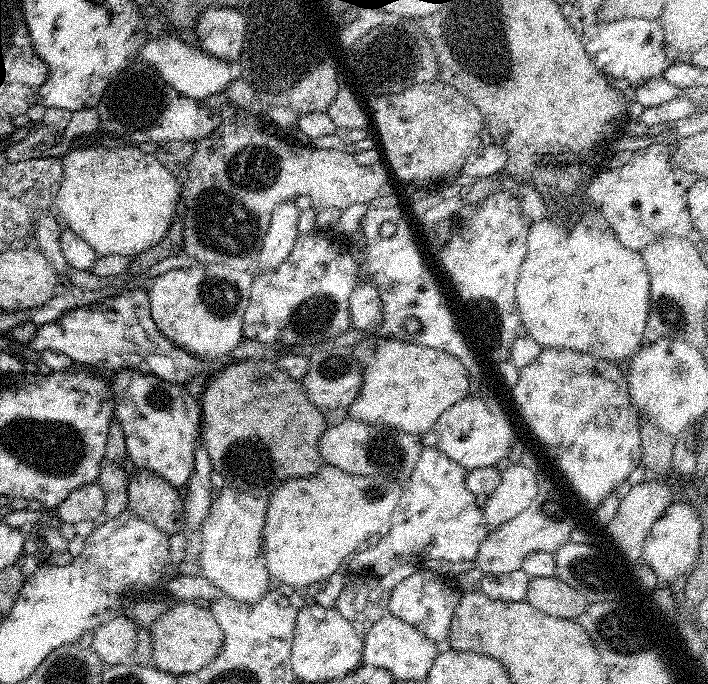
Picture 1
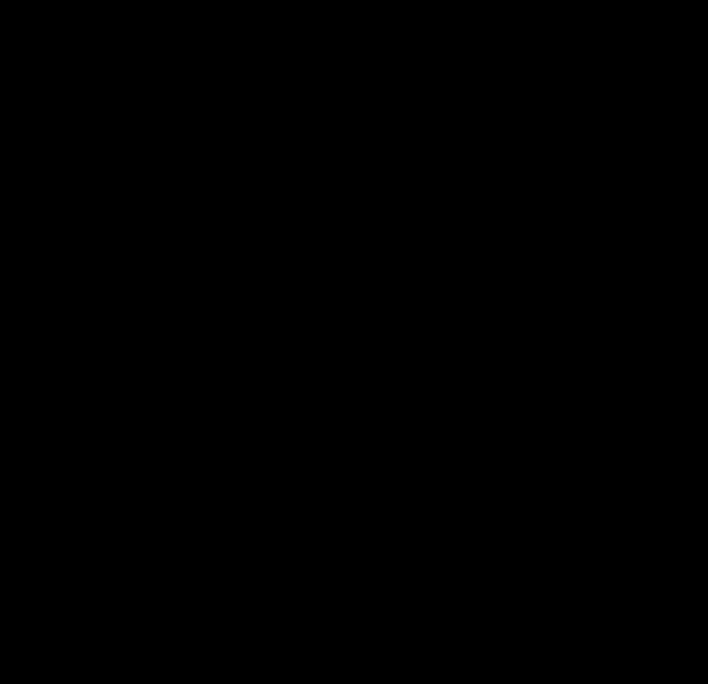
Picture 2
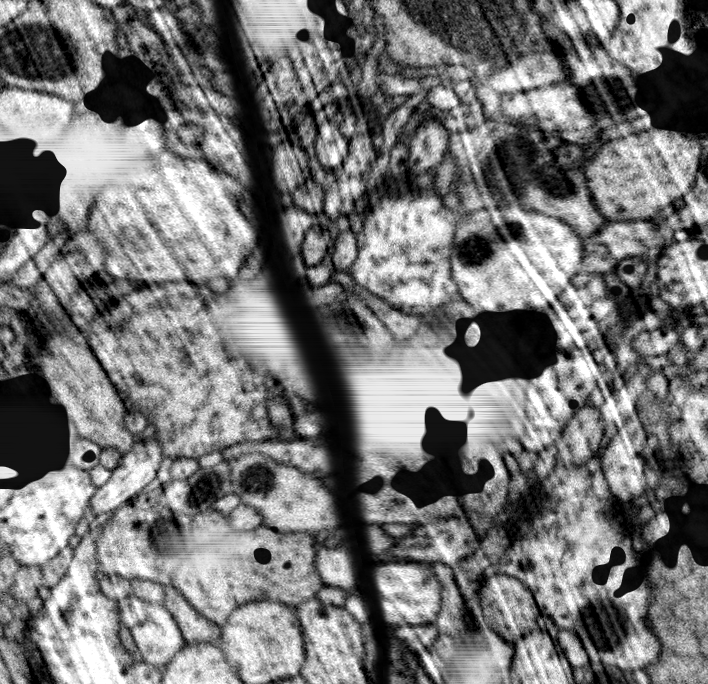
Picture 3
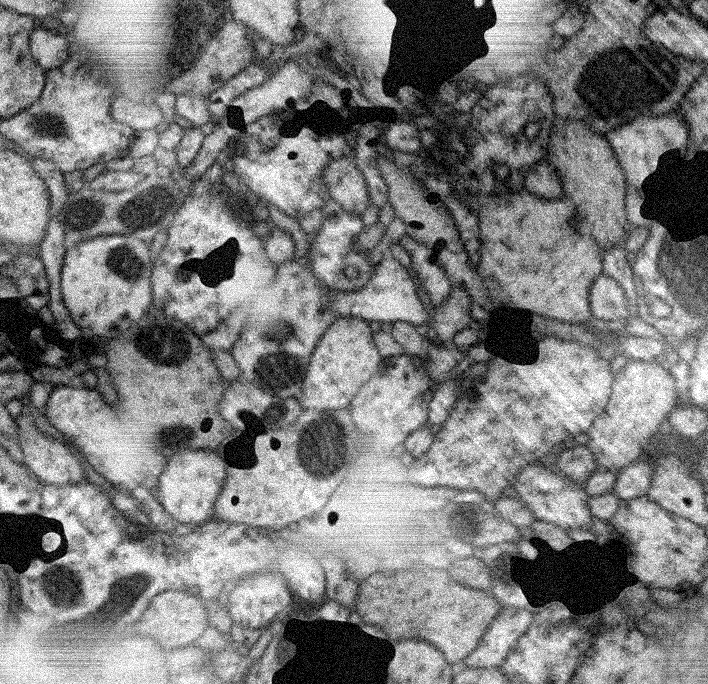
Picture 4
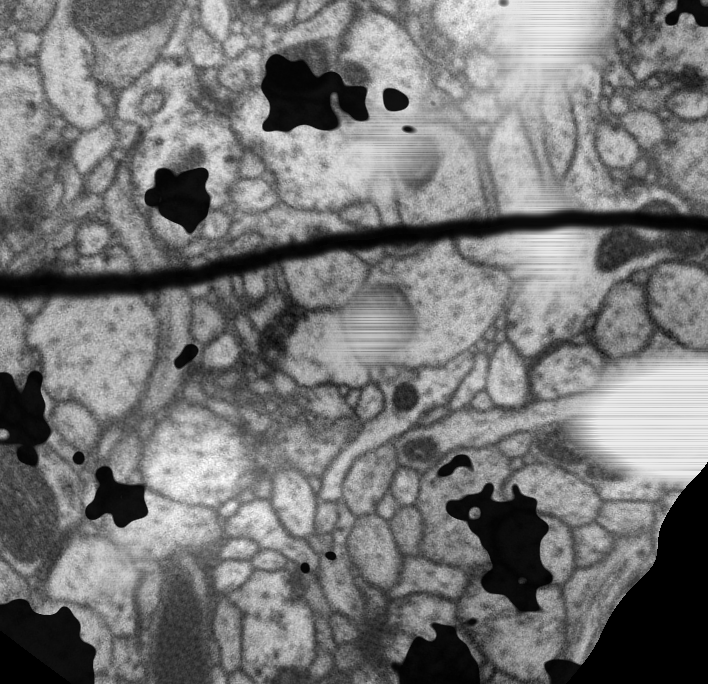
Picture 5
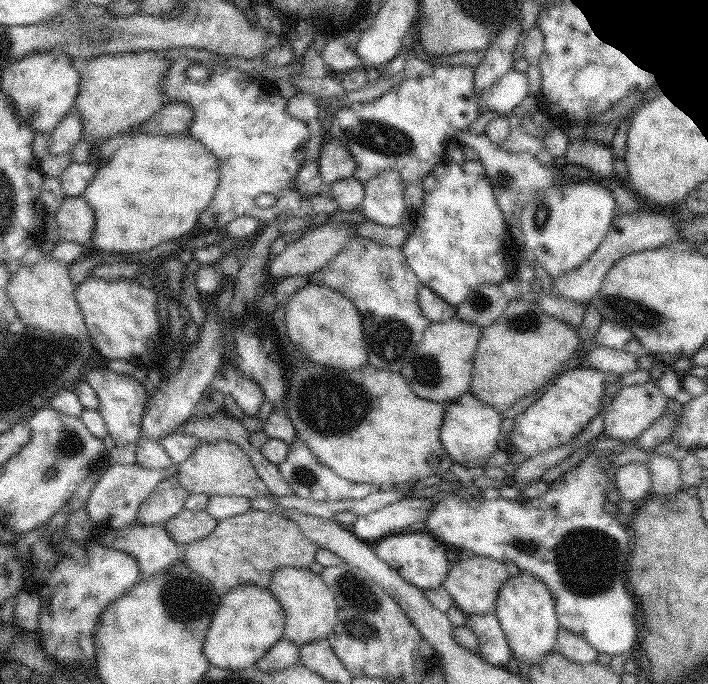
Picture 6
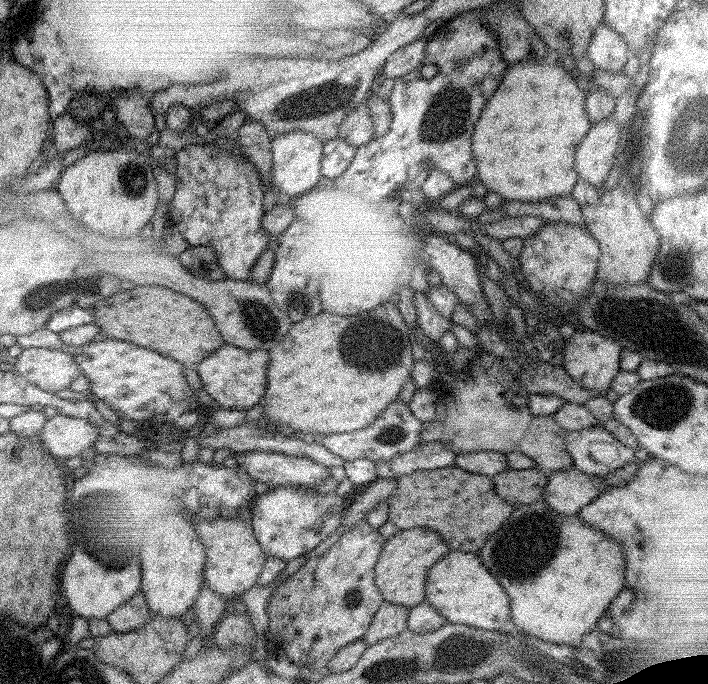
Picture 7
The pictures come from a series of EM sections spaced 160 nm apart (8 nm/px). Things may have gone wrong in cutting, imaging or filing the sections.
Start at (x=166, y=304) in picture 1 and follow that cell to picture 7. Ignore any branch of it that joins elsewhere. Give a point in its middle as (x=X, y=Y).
(x=117, y=195)

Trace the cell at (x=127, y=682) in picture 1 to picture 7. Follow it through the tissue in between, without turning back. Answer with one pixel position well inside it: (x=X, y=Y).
(x=172, y=556)

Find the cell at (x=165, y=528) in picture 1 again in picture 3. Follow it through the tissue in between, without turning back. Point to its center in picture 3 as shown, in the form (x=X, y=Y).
(x=581, y=437)

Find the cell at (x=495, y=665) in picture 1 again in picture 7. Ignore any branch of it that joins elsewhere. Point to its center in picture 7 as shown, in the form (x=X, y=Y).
(x=461, y=588)

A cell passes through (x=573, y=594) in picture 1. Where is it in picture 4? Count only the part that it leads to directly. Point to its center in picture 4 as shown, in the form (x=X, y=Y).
(x=471, y=572)

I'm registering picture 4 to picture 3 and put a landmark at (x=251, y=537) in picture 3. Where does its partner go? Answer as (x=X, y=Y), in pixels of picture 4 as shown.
(x=426, y=577)

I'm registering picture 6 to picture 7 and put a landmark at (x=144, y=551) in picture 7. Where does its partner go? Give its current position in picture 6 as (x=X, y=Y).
(x=551, y=581)

